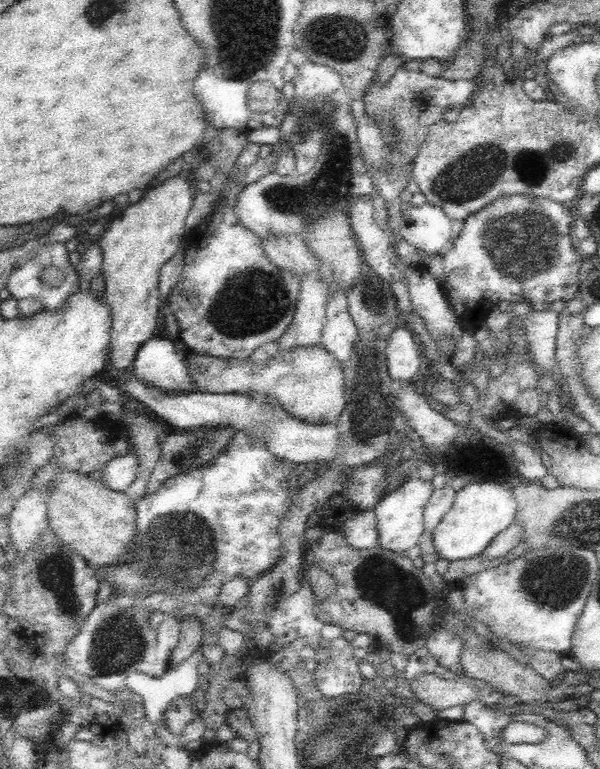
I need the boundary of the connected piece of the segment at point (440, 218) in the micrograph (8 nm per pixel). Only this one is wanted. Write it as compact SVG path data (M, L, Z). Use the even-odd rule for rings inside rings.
M425 202L402 211L401 238L426 256L441 254L452 243L452 221L443 208Z

